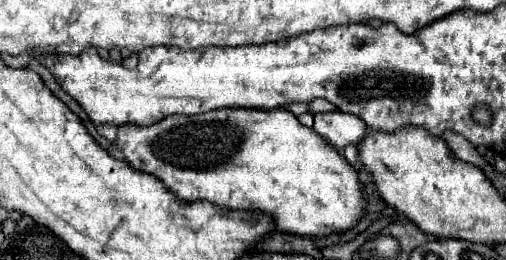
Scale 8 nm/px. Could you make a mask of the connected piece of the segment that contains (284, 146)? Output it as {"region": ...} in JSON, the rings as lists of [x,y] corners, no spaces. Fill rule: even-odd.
{"region":[[[220,108],[220,110],[212,110],[212,112],[204,112],[200,116],[168,116],[164,120],[160,120],[160,124],[152,124],[148,128],[138,128],[138,126],[124,126],[118,128],[118,140],[116,146],[122,150],[122,154],[126,156],[126,160],[130,162],[132,168],[152,174],[158,180],[164,182],[164,186],[182,202],[192,204],[196,200],[208,200],[214,206],[220,208],[230,208],[230,210],[246,210],[246,212],[264,212],[266,216],[270,216],[274,230],[276,232],[284,232],[284,234],[296,234],[296,236],[304,236],[304,238],[326,238],[332,234],[340,234],[346,230],[352,230],[364,216],[368,200],[362,192],[360,180],[358,180],[358,172],[346,162],[346,158],[332,148],[332,144],[328,144],[320,134],[316,134],[312,128],[302,126],[296,116],[284,108],[272,108],[272,110],[260,110],[260,108]]]}

